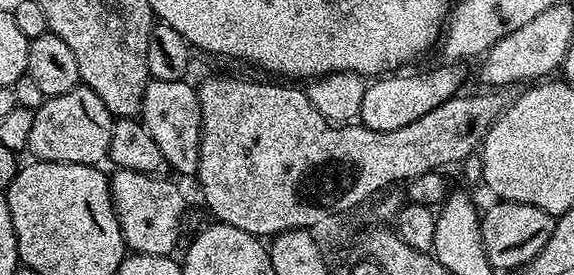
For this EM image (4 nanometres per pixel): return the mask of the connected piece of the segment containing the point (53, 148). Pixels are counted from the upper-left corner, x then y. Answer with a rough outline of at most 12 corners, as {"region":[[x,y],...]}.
{"region":[[78,86],[34,111],[39,160],[100,165],[114,117]]}

